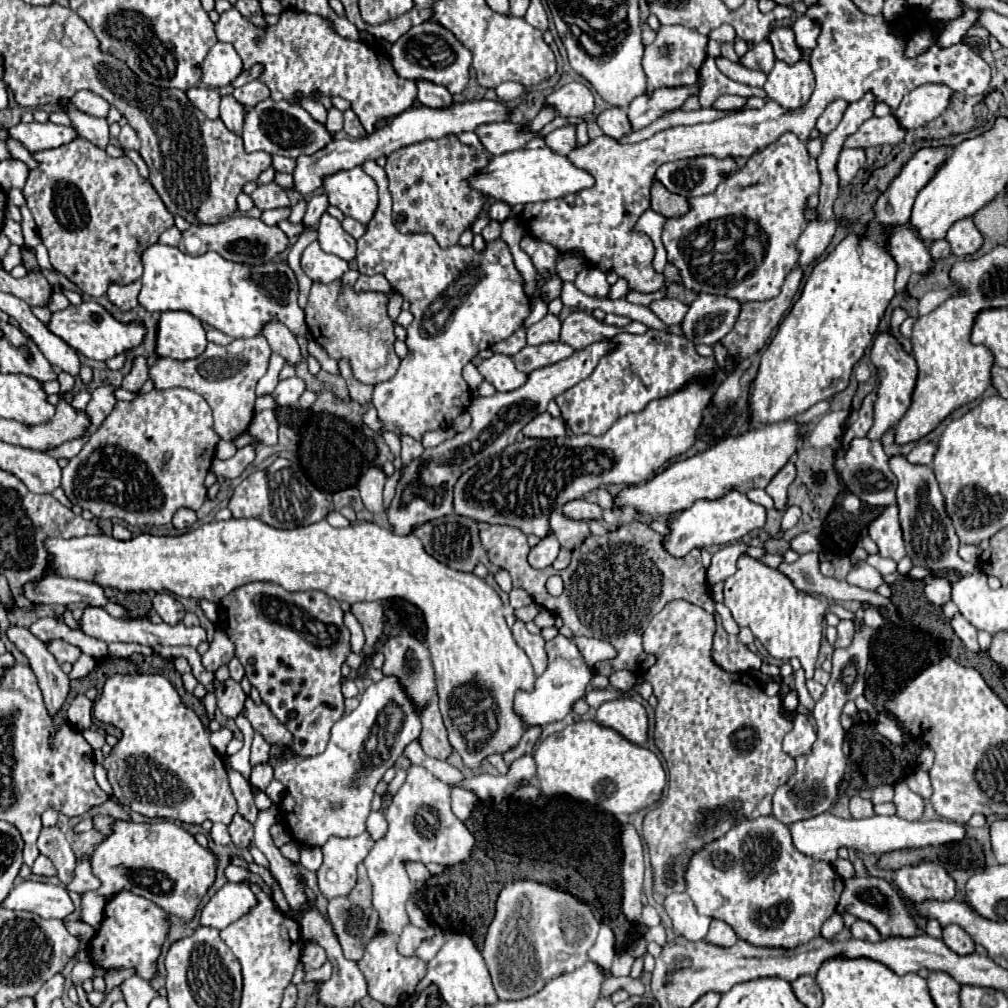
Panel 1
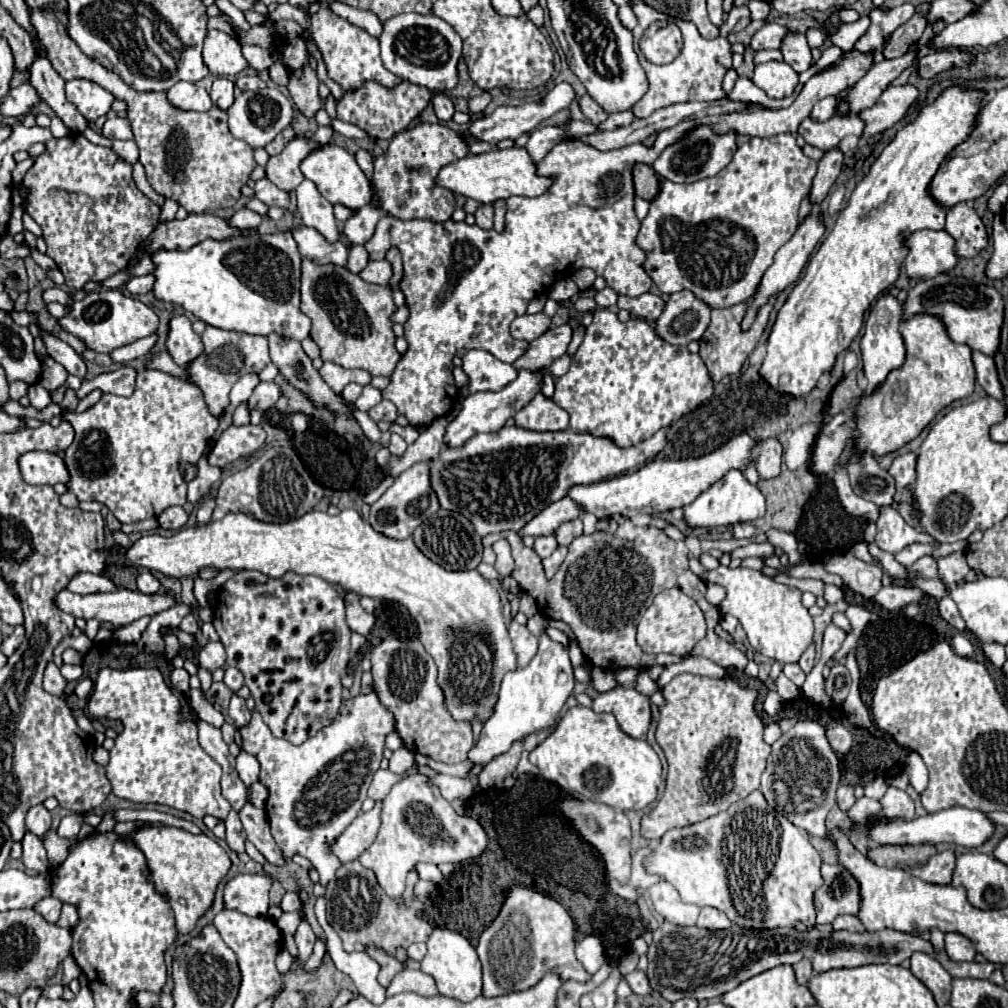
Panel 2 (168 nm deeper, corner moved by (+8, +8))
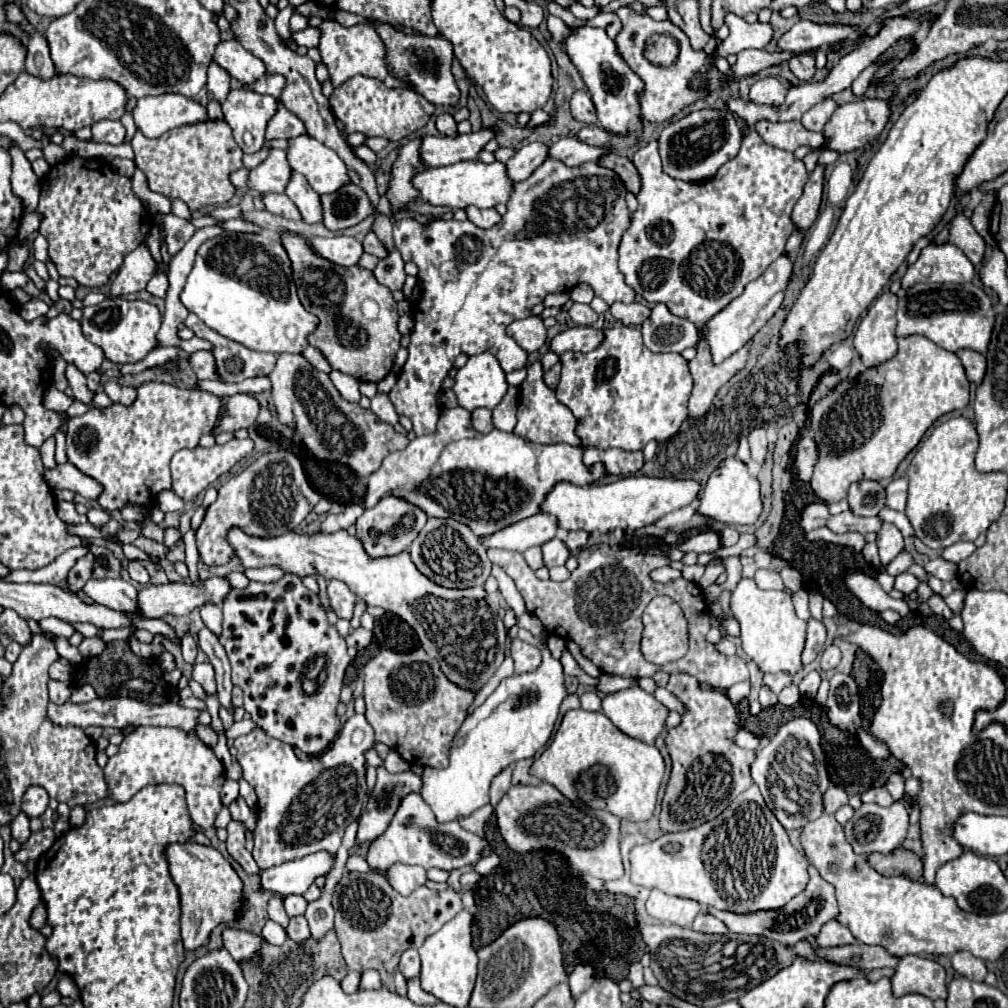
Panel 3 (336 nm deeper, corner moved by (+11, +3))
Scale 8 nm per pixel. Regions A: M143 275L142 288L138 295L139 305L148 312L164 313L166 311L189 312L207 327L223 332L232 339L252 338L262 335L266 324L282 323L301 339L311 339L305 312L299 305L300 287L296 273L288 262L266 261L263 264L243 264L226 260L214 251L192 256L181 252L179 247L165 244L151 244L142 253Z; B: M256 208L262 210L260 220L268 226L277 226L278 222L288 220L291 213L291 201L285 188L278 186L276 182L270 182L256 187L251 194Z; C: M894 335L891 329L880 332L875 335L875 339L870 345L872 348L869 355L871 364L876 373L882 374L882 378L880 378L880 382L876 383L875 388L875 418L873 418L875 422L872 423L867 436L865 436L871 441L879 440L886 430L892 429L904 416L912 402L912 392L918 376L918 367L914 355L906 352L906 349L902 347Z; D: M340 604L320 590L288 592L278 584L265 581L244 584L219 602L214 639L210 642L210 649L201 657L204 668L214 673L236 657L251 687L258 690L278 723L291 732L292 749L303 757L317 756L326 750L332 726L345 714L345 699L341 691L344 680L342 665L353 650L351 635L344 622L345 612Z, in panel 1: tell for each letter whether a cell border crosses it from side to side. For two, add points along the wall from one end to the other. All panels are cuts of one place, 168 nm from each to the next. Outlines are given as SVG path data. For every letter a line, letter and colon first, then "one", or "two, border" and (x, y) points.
A: one
B: two, border (290, 208), (277, 207), (263, 211)
C: one
D: two, border (218, 625), (233, 643), (235, 656)

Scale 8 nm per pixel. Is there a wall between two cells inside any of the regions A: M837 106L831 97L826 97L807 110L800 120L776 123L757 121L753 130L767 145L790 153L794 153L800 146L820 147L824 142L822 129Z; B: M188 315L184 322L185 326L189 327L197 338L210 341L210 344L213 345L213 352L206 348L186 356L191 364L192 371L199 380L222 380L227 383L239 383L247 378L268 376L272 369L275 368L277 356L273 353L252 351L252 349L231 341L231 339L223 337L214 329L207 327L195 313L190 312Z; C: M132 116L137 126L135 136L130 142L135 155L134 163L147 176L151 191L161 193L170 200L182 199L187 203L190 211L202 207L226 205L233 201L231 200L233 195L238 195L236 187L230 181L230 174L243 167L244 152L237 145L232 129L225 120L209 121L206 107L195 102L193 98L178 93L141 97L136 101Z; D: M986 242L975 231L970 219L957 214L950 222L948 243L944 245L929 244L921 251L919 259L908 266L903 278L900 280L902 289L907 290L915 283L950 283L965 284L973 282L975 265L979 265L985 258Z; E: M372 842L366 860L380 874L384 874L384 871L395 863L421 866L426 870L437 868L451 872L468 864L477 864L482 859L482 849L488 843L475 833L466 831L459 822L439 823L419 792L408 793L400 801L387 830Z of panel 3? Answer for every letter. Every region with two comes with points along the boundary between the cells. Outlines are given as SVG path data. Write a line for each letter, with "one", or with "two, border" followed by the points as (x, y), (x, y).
A: two, border (800, 119), (800, 122), (809, 130), (821, 132)
B: two, border (213, 352), (215, 368), (221, 379)
C: two, border (207, 120), (176, 126), (154, 138), (149, 138), (137, 130)
D: two, border (948, 242), (954, 244), (974, 266)
E: one

